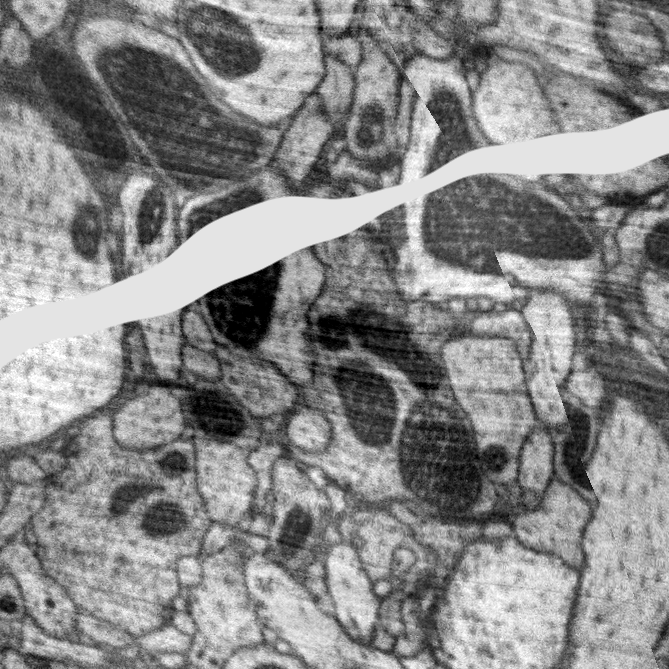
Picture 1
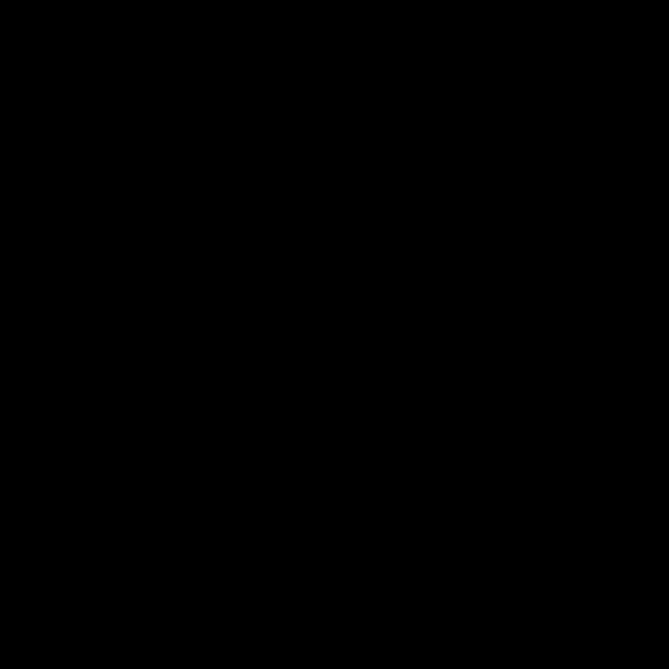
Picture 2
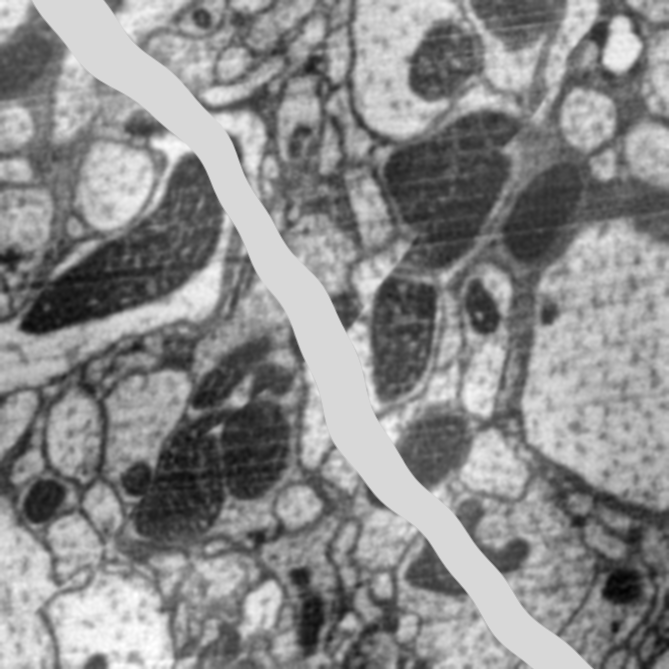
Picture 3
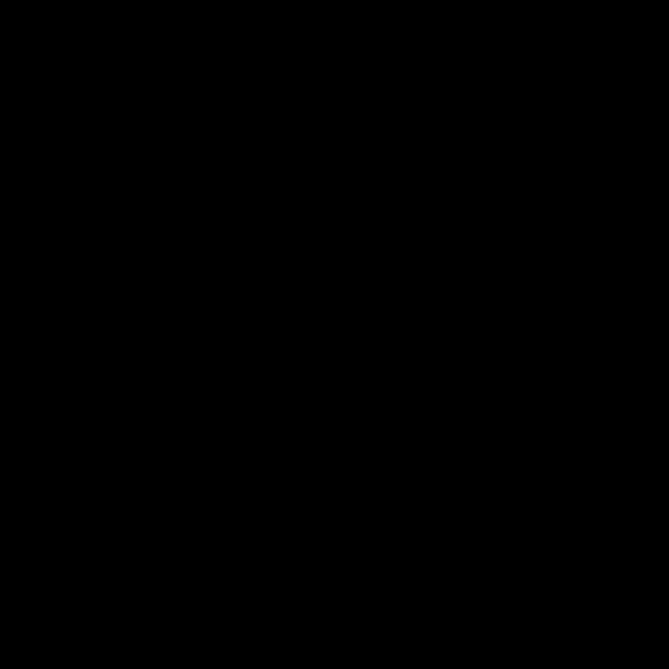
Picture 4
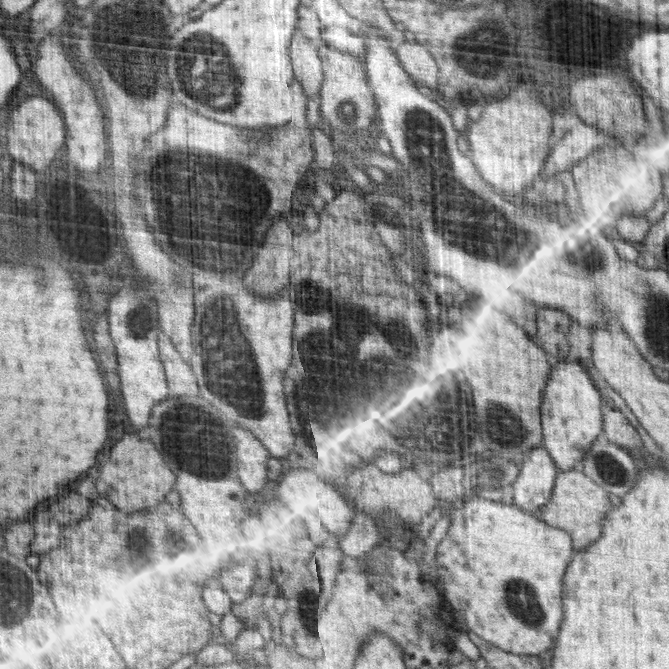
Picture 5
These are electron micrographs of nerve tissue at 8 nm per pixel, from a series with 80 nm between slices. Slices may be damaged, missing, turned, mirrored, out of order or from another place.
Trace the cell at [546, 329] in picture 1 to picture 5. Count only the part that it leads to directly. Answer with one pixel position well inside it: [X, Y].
[572, 410]

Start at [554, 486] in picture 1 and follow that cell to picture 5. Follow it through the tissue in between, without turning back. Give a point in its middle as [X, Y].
[578, 506]

